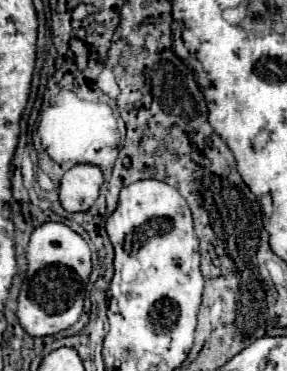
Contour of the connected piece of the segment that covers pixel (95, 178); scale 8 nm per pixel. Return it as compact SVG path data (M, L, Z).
M77 164L61 178L59 200L67 212L87 212L99 196L103 174L97 166Z

